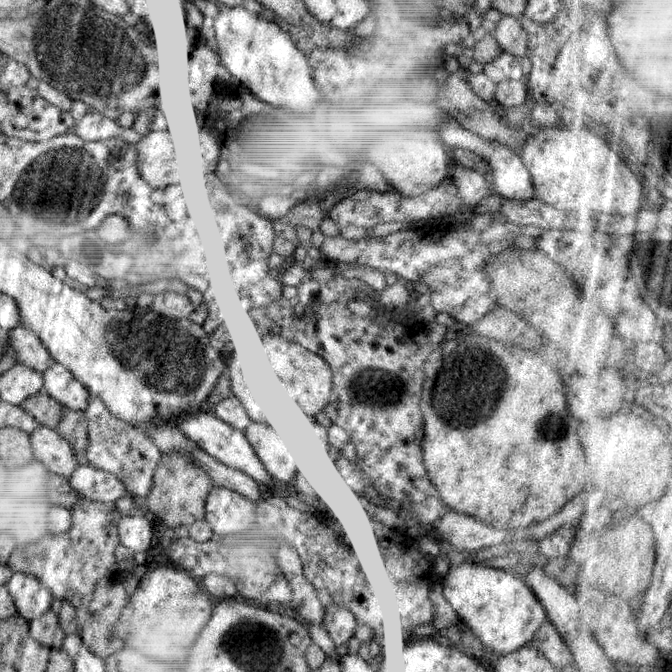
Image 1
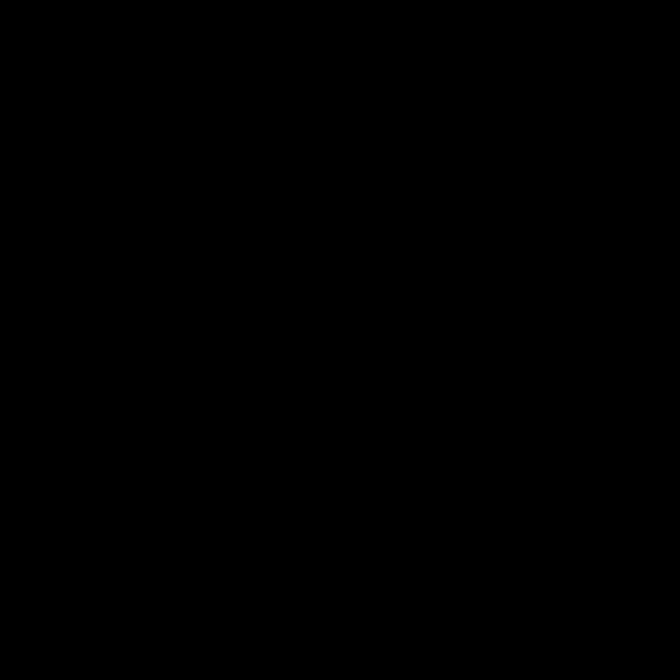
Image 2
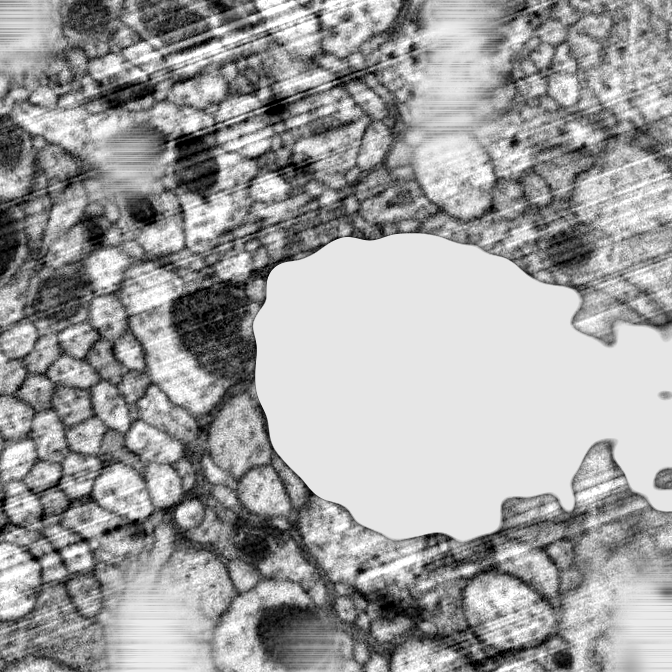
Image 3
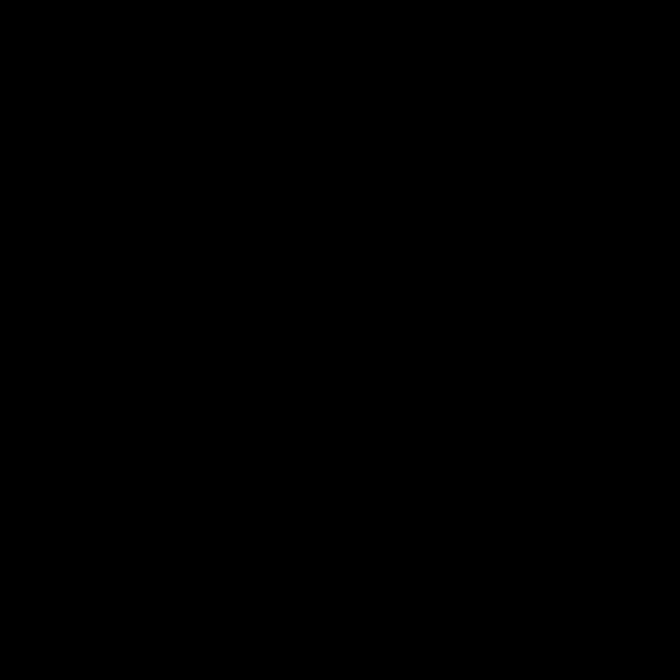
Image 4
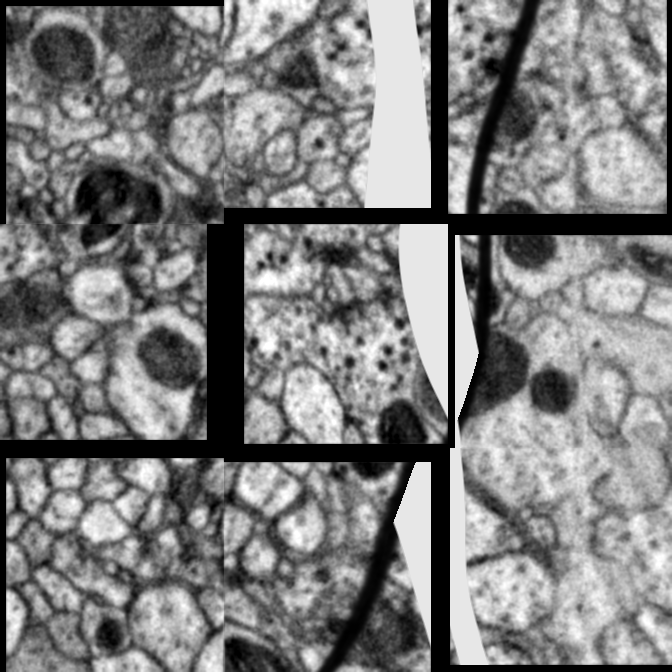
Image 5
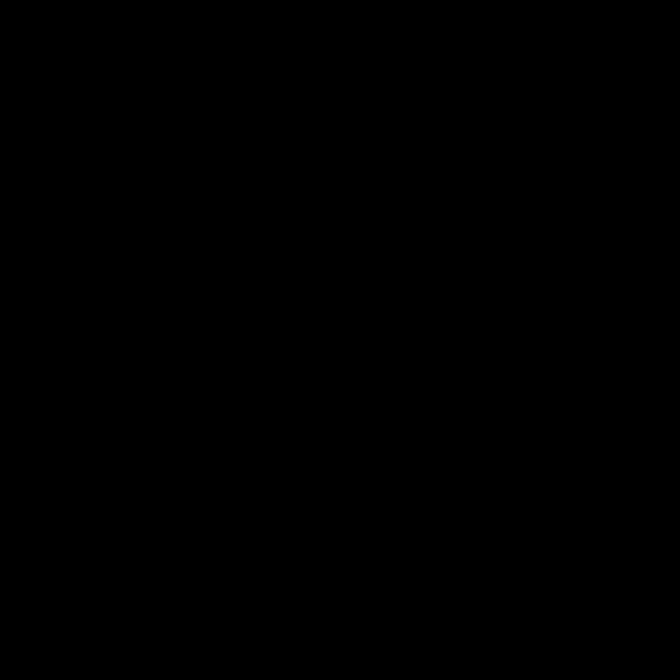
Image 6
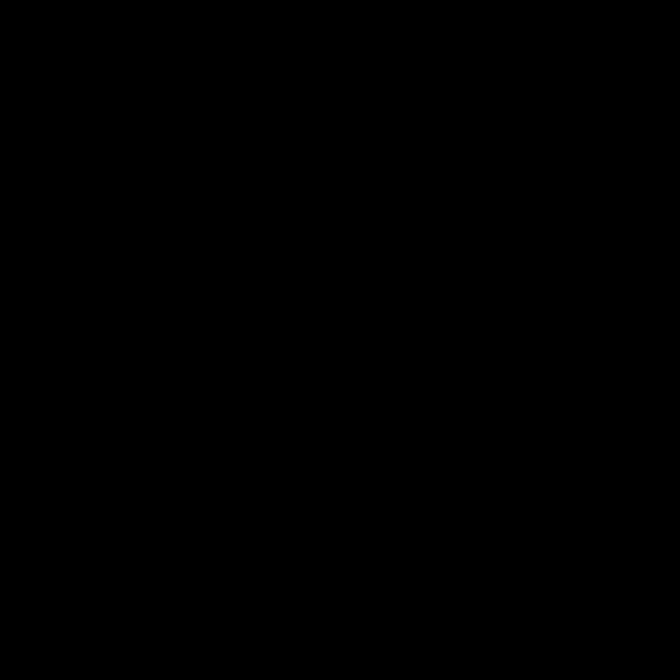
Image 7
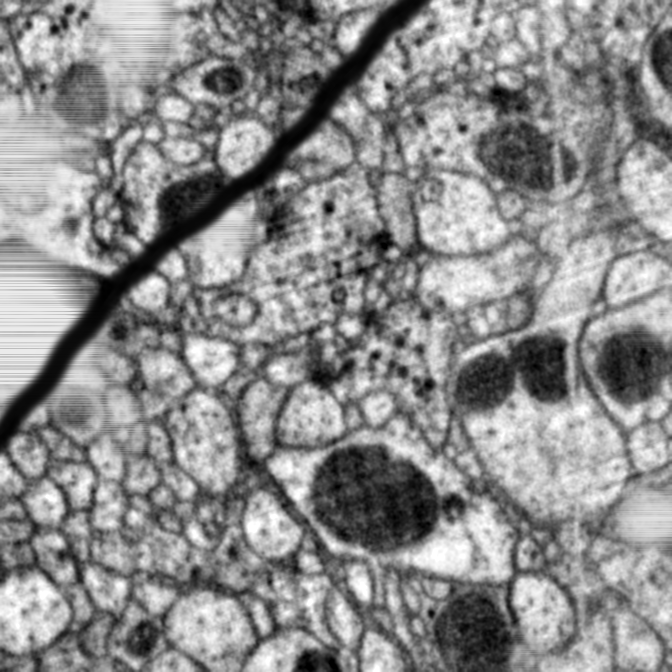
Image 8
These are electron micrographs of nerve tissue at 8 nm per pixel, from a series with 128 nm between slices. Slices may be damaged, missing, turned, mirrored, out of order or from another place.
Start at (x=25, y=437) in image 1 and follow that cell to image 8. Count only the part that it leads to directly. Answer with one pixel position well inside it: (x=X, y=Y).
(x=79, y=415)

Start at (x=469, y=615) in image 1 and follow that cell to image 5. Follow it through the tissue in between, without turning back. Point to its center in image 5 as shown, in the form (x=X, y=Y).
(x=510, y=593)

